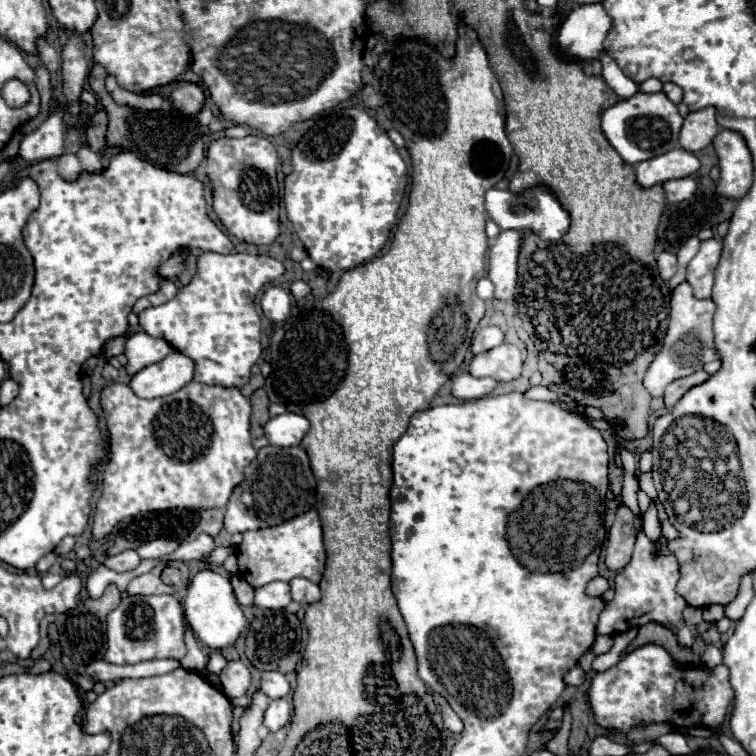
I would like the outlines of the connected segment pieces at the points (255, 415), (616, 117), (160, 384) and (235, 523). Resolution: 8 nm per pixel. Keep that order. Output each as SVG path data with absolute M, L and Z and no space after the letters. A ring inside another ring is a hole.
M256 389L250 397L252 403L252 415L250 415L250 433L252 437L264 435L264 421L268 421L268 395L264 389Z
M662 91L650 95L636 93L604 111L602 129L610 145L620 153L620 157L630 165L636 165L640 161L646 161L648 157L656 157L660 153L676 149L682 121L684 119L678 113L676 105L668 101L668 97Z
M174 349L162 361L138 371L132 377L130 387L138 397L144 399L172 395L188 381L192 381L192 371L194 371L192 359Z
M266 445L258 451L256 459L244 469L244 481L234 487L226 505L224 529L232 533L244 533L250 529L264 529L294 519L318 503L316 479L310 469L304 447L274 447Z

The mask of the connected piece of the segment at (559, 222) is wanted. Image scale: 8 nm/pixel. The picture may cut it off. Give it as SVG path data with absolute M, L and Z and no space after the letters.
M534 185L526 189L522 195L514 195L504 189L488 189L486 191L486 211L490 219L498 223L500 229L516 229L516 231L534 231L540 239L556 241L562 239L564 233L570 229L570 213L562 211L560 199L556 199L556 193L548 185Z

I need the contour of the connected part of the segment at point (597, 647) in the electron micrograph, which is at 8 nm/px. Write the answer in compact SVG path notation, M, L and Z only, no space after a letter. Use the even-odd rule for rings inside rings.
M598 635L596 637L596 641L594 641L594 645L592 645L592 651L594 651L594 655L604 655L604 653L608 653L610 651L610 647L612 647L612 637L604 637L604 635Z

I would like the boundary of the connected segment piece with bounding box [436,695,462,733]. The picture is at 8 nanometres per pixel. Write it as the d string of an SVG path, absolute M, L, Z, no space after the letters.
M436 695L436 703L438 703L438 705L440 705L440 709L442 709L444 727L446 727L446 729L450 729L452 733L460 733L460 731L462 731L462 721L460 721L460 717L452 711L452 707L446 703L446 699L442 699L442 697L438 697L438 695Z

